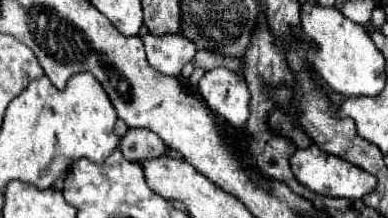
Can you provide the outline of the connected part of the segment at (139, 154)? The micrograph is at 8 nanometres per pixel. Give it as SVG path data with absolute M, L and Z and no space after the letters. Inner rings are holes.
M129 129L121 137L121 153L129 161L141 161L147 157L161 157L167 145L147 129Z

